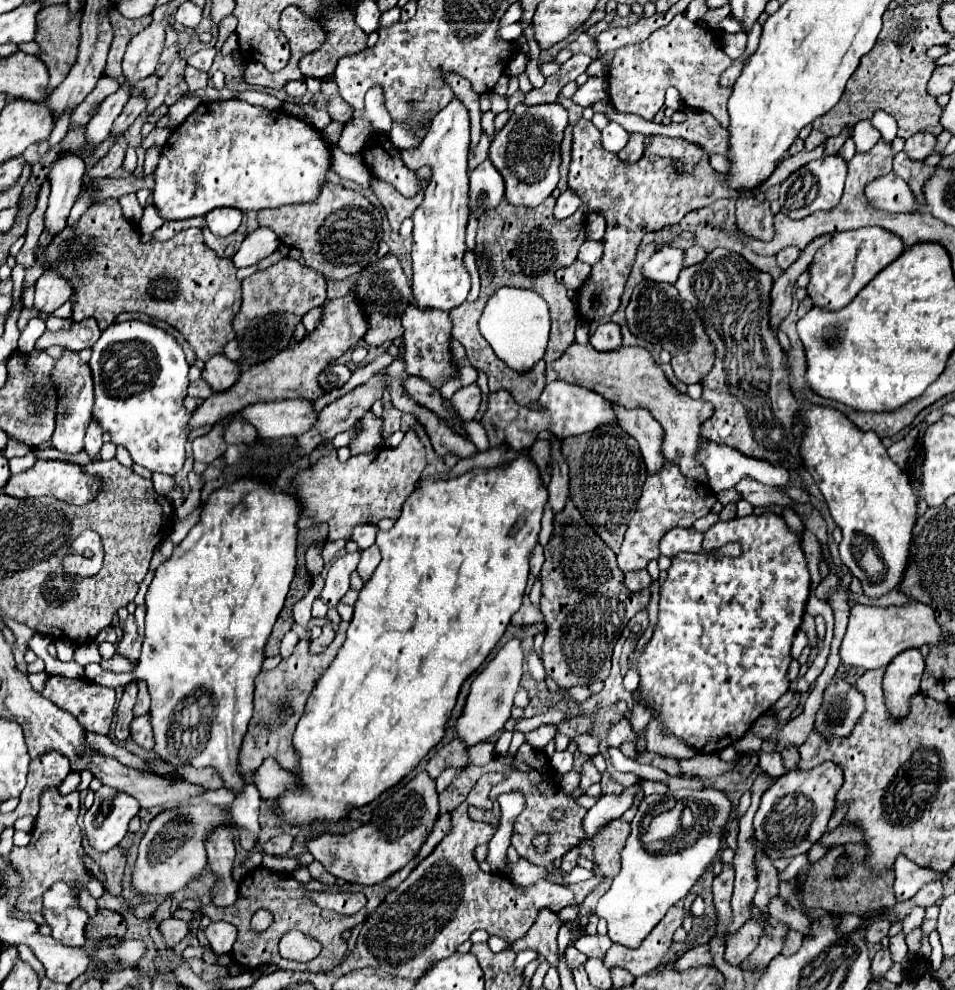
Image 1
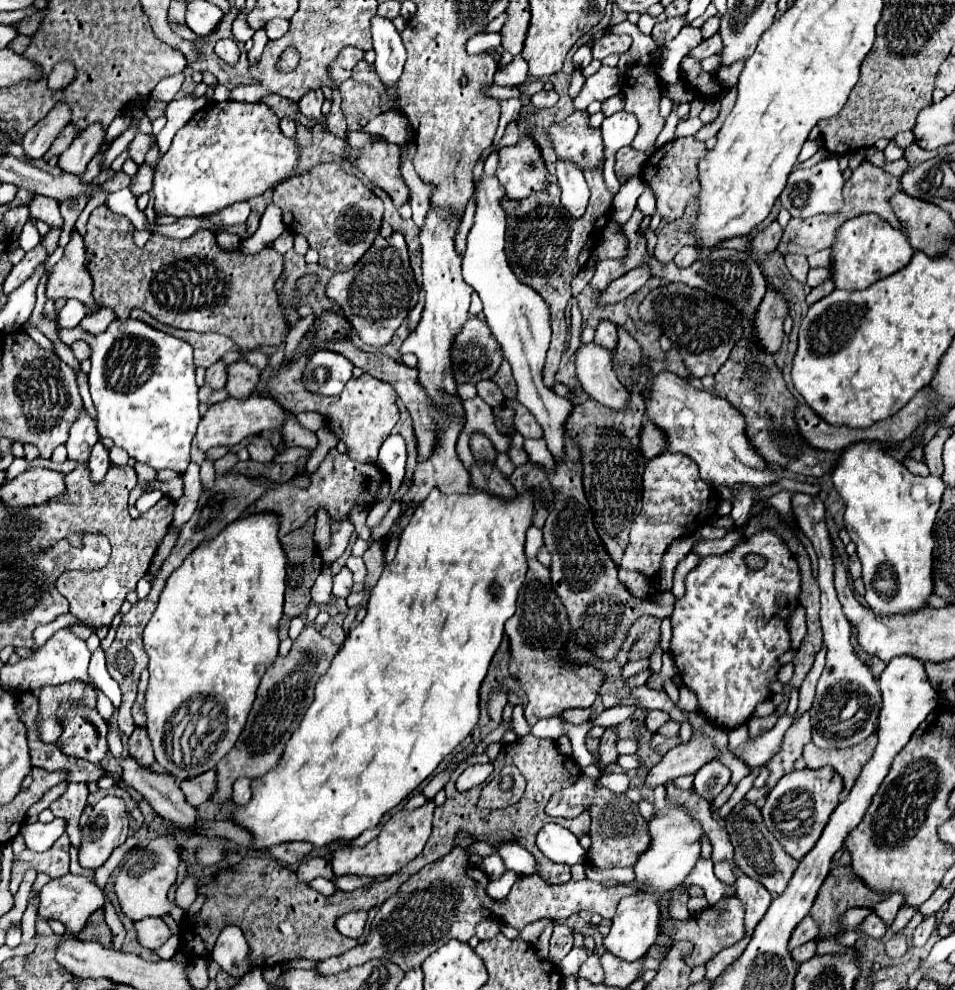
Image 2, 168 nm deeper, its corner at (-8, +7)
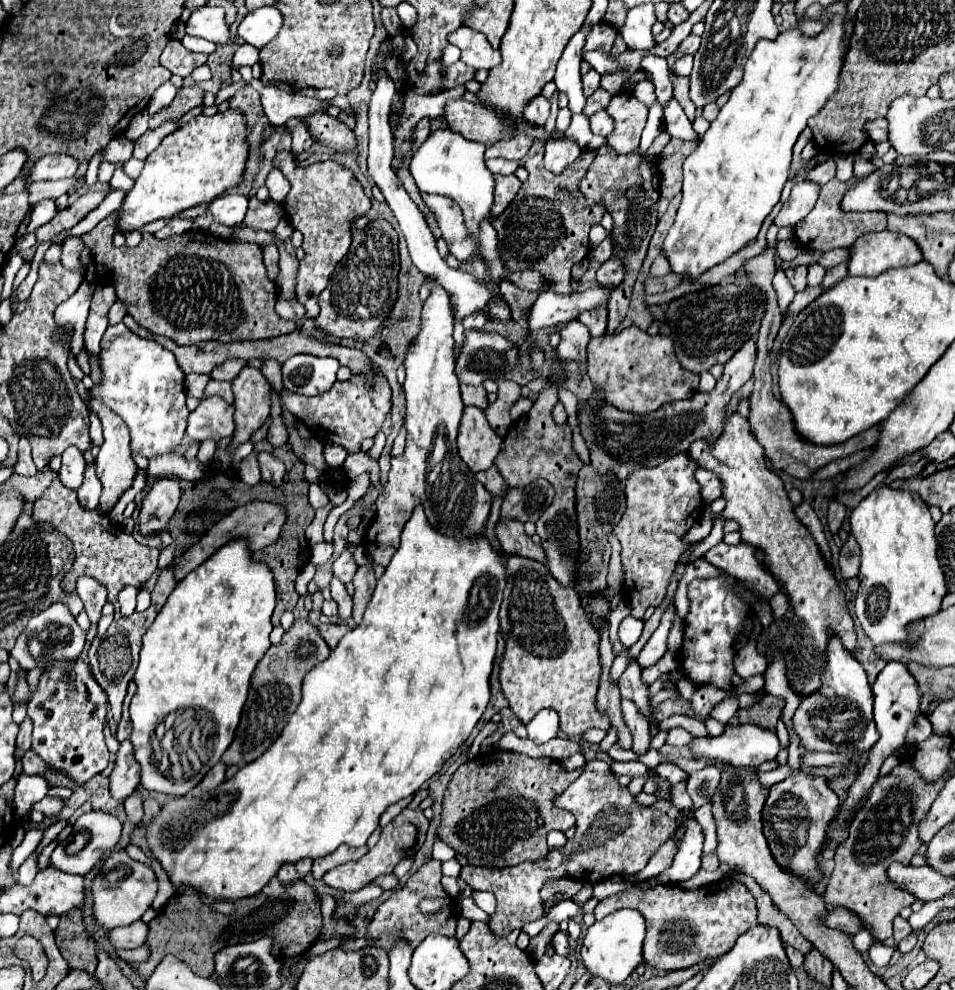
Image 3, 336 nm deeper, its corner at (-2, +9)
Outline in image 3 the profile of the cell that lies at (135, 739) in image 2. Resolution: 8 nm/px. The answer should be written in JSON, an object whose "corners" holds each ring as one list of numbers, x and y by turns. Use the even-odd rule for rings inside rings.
{"corners":[[122,741,116,755,116,765,110,773,110,795,118,801,124,801,126,797,132,795,138,783,140,783,140,765,138,761,134,761,130,741]]}

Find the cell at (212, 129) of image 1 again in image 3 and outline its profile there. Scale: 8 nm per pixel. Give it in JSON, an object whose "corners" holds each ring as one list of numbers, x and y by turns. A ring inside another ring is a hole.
{"corners":[[224,111,212,117,192,117,186,125,170,133,148,157,140,177,130,193,126,193,122,207,116,211,116,229,130,233,156,219,172,219,184,209,210,203,226,189,242,181,244,163,248,157,246,123,238,111]]}

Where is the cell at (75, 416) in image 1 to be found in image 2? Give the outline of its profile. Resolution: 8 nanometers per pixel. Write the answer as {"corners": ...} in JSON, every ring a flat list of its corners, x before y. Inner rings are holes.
{"corners":[[82,407,80,415,76,417,76,421,70,427,70,435,66,441,68,447,68,457,80,463,86,463,94,443,98,441,98,429,96,429,96,421,90,417,90,413]]}

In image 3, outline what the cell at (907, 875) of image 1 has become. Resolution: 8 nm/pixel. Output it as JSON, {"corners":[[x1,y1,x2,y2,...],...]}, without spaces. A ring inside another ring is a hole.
{"corners":[[876,941,876,943,870,947,870,951,868,951,868,959,870,959,870,963,874,963,876,967,888,967,892,953,894,953,894,947,882,945,882,943]]}

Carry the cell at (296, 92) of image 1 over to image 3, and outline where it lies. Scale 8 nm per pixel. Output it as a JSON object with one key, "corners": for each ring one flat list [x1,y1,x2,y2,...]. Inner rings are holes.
{"corners":[[300,117,290,119,286,125,292,129,292,153,298,157,304,151,308,151,314,141,312,141,310,131,306,129,306,125,302,125,302,119]]}

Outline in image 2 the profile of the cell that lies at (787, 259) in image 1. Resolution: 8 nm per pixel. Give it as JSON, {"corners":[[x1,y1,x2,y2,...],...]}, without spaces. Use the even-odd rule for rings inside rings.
{"corners":[[790,253,790,255,786,255,784,259,786,259,786,265,788,265,792,277,798,279,800,283,806,283,806,273,808,273,808,269,810,269,806,257,804,257,804,255,794,255,794,253]]}

